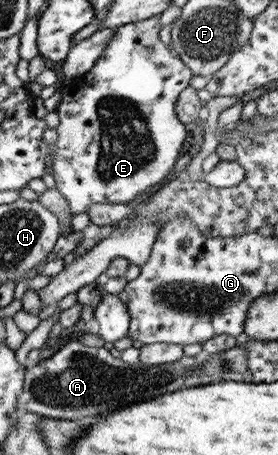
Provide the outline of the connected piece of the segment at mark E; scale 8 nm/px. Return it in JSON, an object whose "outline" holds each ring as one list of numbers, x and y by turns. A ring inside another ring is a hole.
{"outline":[[159,16,145,18,145,20,139,20,139,22,121,24,121,26,117,27,115,36,103,48,101,56,95,60,92,68,82,78,72,79,62,87,60,92,61,100,59,100,54,110,58,116,58,125,54,128,57,135,57,150,55,151,55,158,50,167,54,176,54,187,67,200,67,206,70,208,71,216,79,212,84,212,86,206,91,203,127,203,129,200,133,200,137,194,143,194,149,190,150,186,153,186,153,184,159,182,165,175,169,174,171,167,175,164,177,154,179,154,179,148,181,148,181,144,183,144,183,139,185,138,184,125,177,120,174,111,175,101,178,95,188,86,189,80,193,78,193,75,189,72,189,68,185,67,183,62,180,62,173,56,172,52,160,42,158,38,159,30]]}

